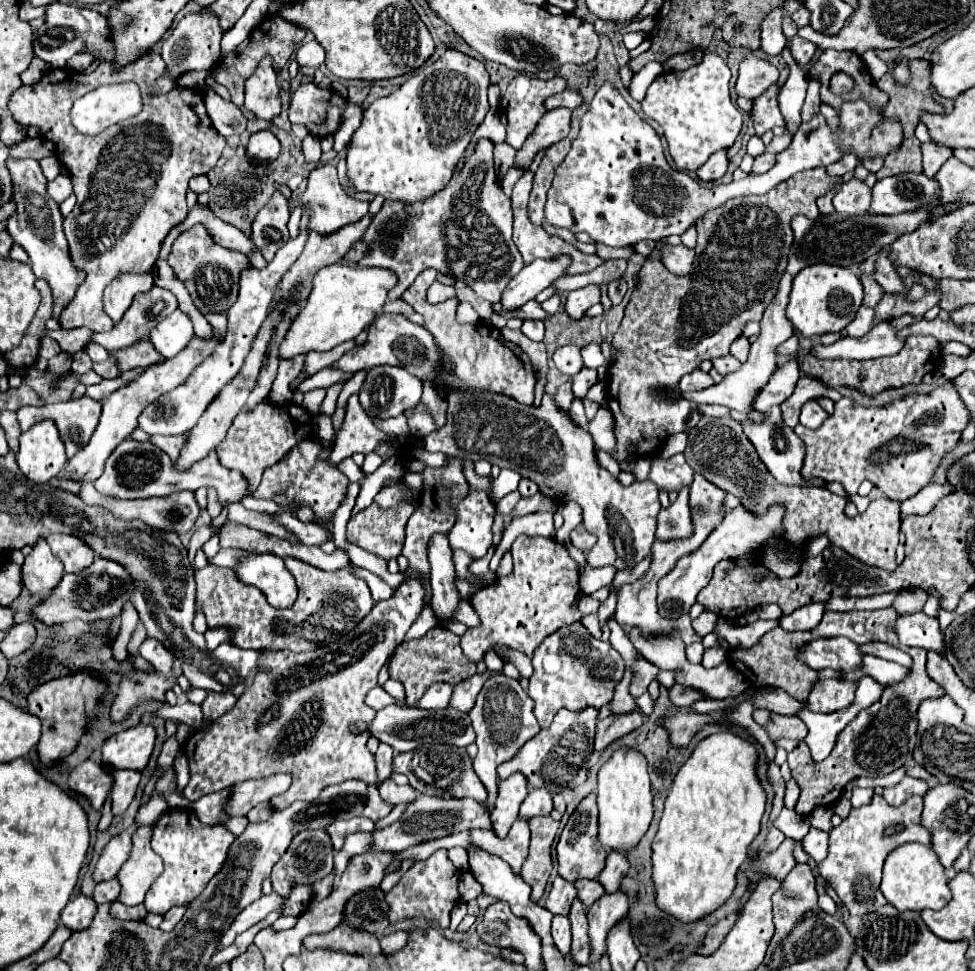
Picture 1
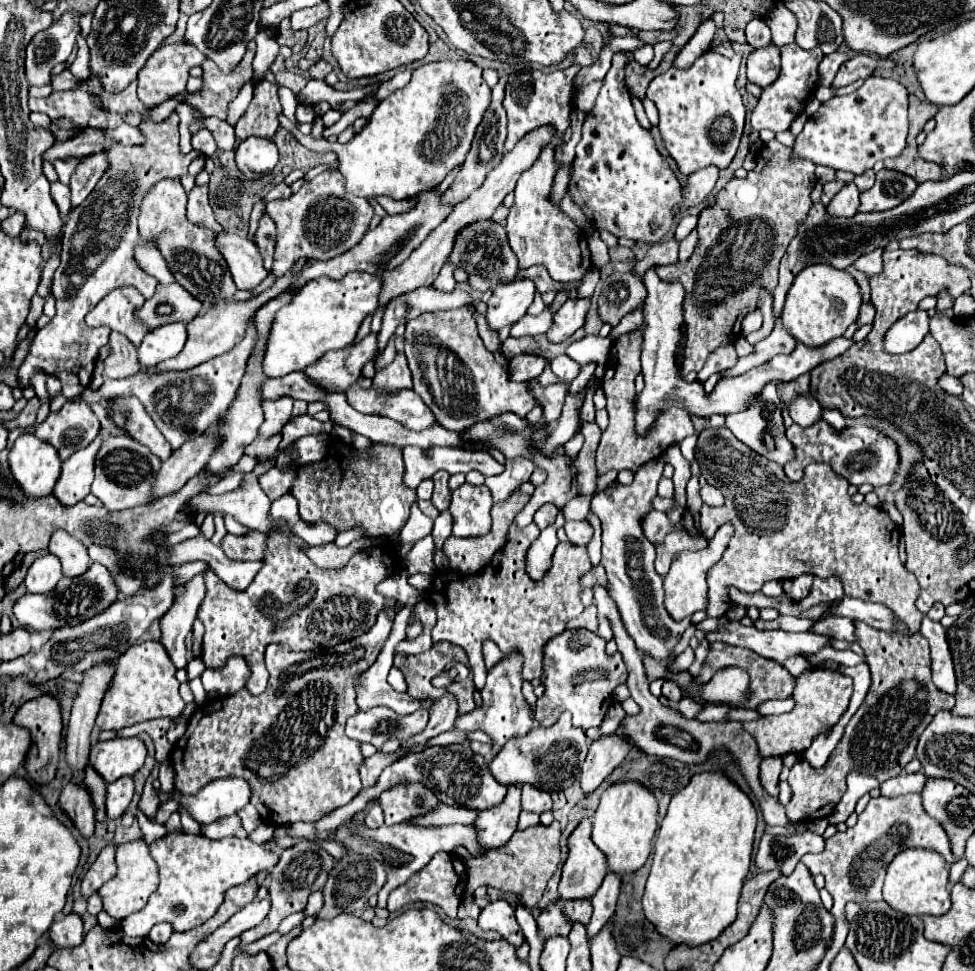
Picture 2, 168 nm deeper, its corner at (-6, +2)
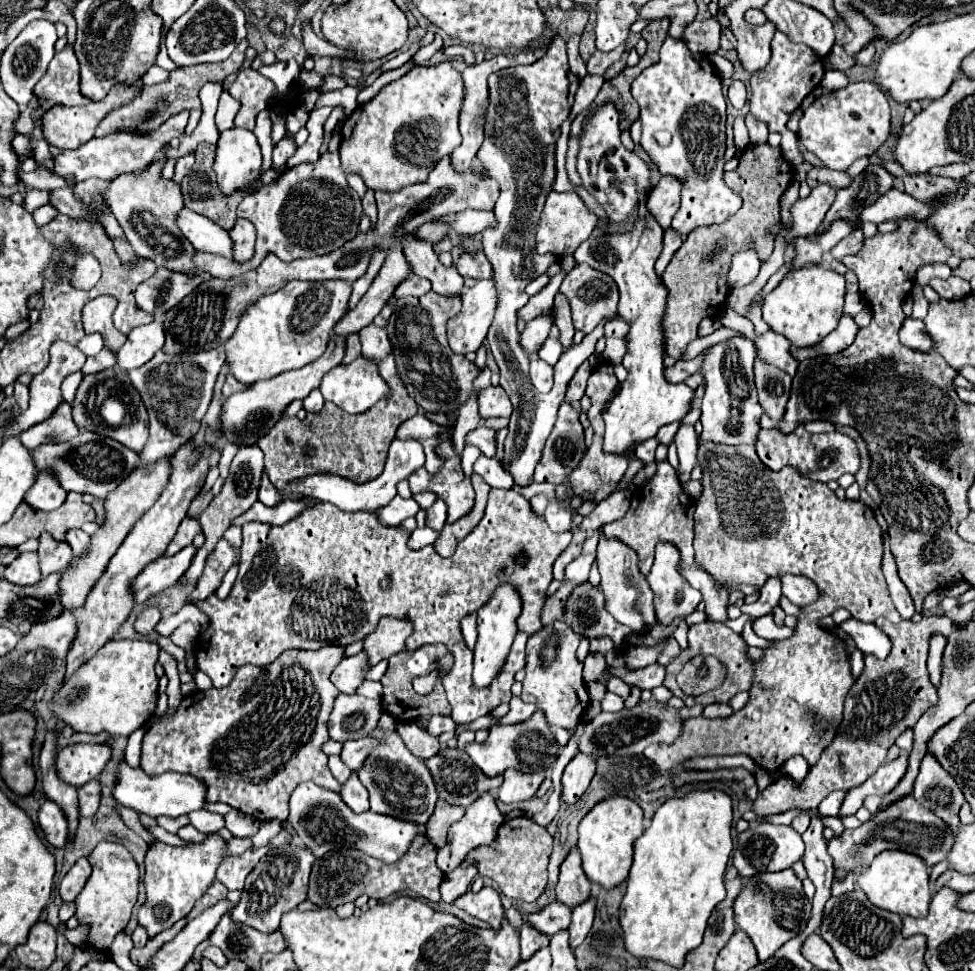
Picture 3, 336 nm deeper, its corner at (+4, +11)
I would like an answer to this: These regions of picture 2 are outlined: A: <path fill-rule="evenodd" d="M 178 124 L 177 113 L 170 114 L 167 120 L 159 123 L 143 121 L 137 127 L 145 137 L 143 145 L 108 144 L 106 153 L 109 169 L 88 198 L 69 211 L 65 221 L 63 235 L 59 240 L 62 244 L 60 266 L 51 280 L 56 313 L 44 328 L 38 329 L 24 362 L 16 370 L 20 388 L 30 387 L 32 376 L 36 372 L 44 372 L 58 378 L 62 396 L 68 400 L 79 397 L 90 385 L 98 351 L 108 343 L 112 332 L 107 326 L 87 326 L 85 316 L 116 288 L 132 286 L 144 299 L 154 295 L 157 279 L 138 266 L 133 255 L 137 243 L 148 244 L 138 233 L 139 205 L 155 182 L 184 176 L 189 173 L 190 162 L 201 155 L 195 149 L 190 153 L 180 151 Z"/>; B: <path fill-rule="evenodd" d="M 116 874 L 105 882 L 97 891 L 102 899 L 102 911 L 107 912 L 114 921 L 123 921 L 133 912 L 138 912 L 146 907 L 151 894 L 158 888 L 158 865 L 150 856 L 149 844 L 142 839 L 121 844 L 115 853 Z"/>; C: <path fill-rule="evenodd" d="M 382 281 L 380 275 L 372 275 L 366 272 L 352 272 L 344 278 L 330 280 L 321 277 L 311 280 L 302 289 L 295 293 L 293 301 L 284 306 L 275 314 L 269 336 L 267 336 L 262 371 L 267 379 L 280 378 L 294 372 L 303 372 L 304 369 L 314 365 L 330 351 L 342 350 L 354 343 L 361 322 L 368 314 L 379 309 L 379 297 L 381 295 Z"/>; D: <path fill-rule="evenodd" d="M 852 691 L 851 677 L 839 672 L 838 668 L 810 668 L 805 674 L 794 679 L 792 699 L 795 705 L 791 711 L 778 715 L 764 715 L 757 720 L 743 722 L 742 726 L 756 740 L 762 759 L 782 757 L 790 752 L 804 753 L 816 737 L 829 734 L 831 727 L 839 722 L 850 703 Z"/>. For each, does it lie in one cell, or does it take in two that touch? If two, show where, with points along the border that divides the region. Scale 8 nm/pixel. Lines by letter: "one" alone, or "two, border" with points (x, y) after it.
A: one
B: one
C: one
D: one

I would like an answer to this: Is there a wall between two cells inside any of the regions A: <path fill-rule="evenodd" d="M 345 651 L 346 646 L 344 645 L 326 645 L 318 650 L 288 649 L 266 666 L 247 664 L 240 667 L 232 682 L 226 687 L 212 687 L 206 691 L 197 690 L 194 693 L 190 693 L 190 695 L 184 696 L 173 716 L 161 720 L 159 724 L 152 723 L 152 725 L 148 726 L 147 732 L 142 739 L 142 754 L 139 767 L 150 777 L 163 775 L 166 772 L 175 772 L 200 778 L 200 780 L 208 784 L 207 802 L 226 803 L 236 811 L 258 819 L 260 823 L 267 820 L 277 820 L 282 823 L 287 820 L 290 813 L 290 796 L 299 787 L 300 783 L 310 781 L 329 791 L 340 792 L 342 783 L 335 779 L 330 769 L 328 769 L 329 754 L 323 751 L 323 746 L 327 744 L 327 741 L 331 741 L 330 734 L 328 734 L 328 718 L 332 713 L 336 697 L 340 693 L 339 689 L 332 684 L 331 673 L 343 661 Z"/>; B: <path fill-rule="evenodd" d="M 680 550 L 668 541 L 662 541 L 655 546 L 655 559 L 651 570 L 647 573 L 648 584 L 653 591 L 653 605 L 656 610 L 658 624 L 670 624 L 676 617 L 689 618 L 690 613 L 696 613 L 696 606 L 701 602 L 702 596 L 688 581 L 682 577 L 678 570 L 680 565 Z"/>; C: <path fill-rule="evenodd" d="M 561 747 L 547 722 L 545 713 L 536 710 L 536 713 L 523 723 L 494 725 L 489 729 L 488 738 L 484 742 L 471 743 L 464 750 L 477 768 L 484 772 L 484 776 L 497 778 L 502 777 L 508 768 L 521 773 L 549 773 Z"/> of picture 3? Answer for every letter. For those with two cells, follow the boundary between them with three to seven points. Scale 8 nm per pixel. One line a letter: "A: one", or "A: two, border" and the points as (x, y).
A: one
B: one
C: one

